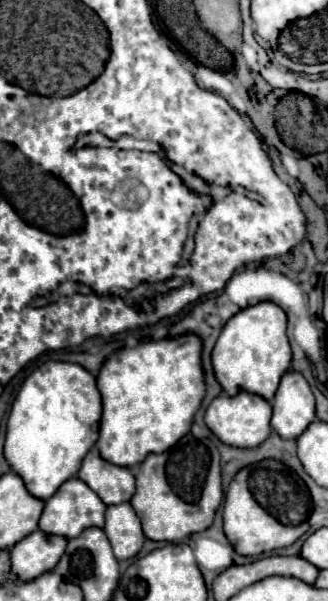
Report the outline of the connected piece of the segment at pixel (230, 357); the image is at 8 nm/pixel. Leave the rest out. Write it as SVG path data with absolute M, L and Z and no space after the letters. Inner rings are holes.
M271 301L247 307L231 317L231 321L227 321L211 353L215 377L227 395L247 391L267 401L273 399L281 377L291 367L292 351L285 329L287 315Z

